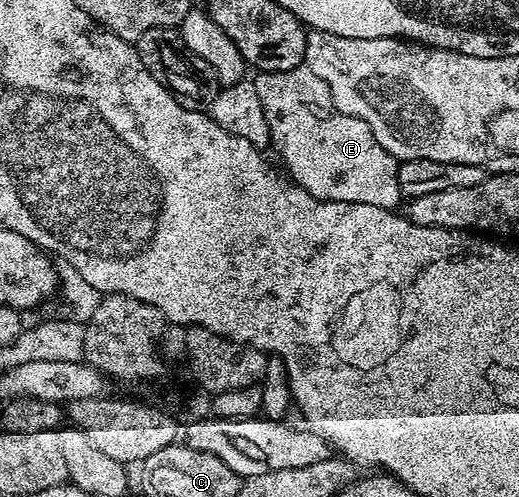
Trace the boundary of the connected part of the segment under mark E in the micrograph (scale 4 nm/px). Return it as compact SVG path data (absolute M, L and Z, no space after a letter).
M307 65L297 69L278 71L277 73L257 72L254 82L265 112L266 123L271 133L271 144L280 152L282 160L288 164L286 173L295 184L301 185L314 199L319 201L337 201L338 203L370 203L370 207L382 207L395 210L402 201L398 187L398 158L390 155L386 147L374 139L374 131L350 115L340 113L330 95L330 87L314 75Z

